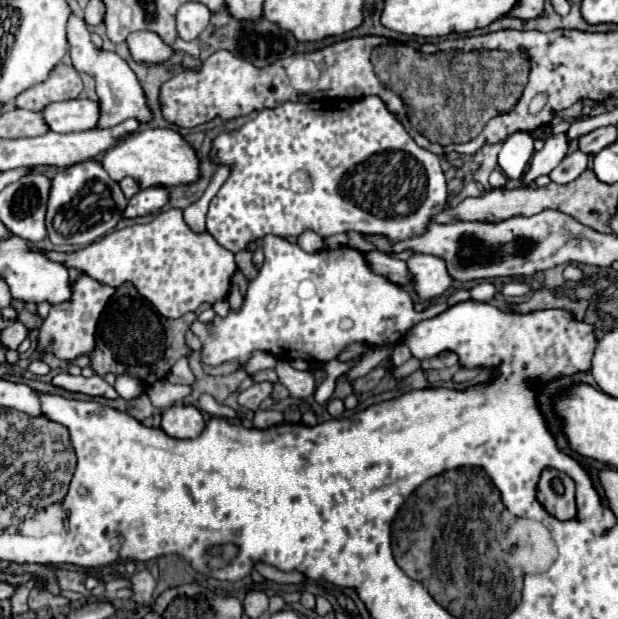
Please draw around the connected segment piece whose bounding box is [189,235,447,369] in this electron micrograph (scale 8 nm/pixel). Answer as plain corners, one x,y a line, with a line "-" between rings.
265,235
263,239
255,239
247,245
247,251
257,251
257,249
263,251
265,263
259,269
257,277
249,281
249,287
247,287
247,293
243,297
239,311
229,309
225,317
215,315
211,323
193,321
189,327
201,341
203,363
211,367
223,365
227,361
237,361
239,369
243,369
253,351
271,353
281,361
305,359
309,363
311,361
325,363
325,361
335,359
351,343
365,343
365,345
399,343
411,327
447,309
447,305
443,303
443,305
435,305
435,307
429,307
417,313
413,309
411,295
403,291
401,287
397,287
395,283
391,283
389,279
375,275
367,267
363,253
353,247
323,249
317,253
307,253
293,241
287,241
275,235

